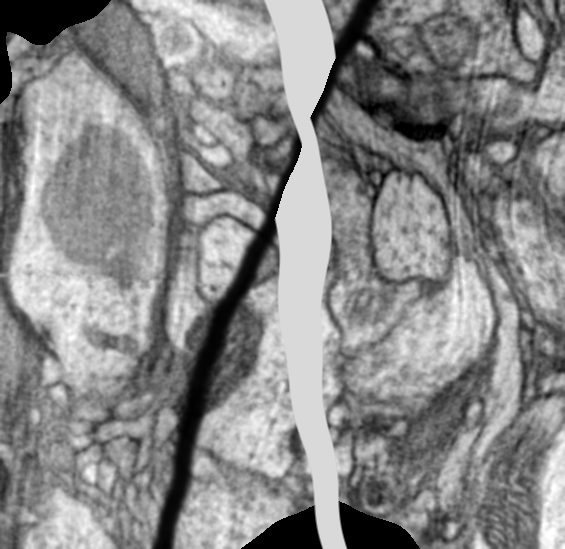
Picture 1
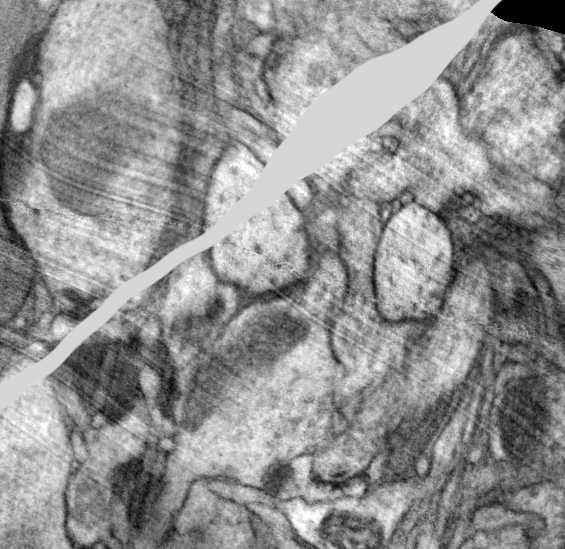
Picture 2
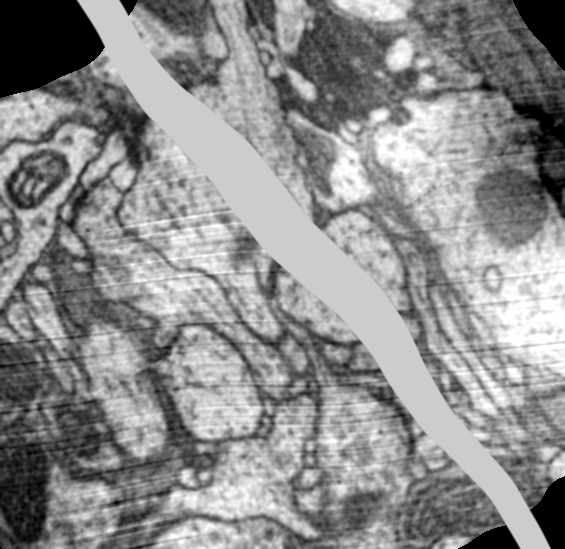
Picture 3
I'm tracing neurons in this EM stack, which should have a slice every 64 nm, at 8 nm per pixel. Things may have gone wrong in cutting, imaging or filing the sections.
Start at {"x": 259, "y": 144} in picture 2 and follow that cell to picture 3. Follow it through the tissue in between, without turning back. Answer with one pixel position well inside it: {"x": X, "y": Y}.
{"x": 338, "y": 355}

